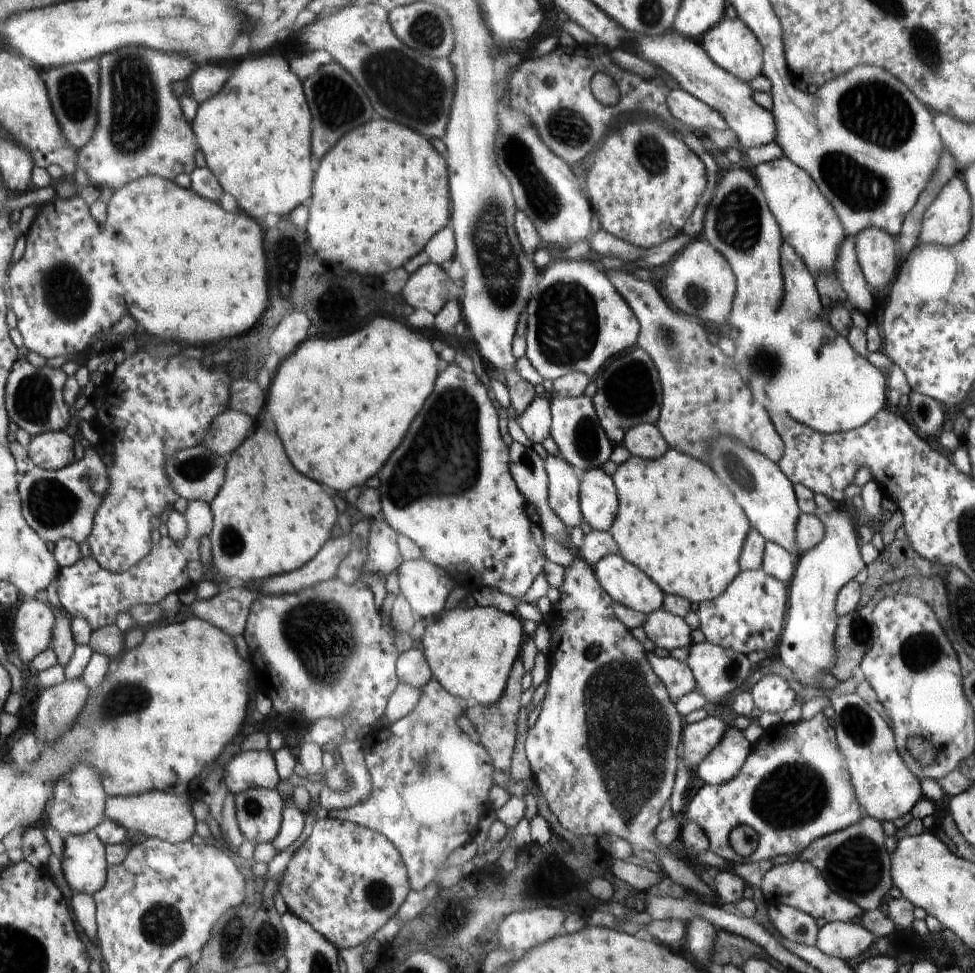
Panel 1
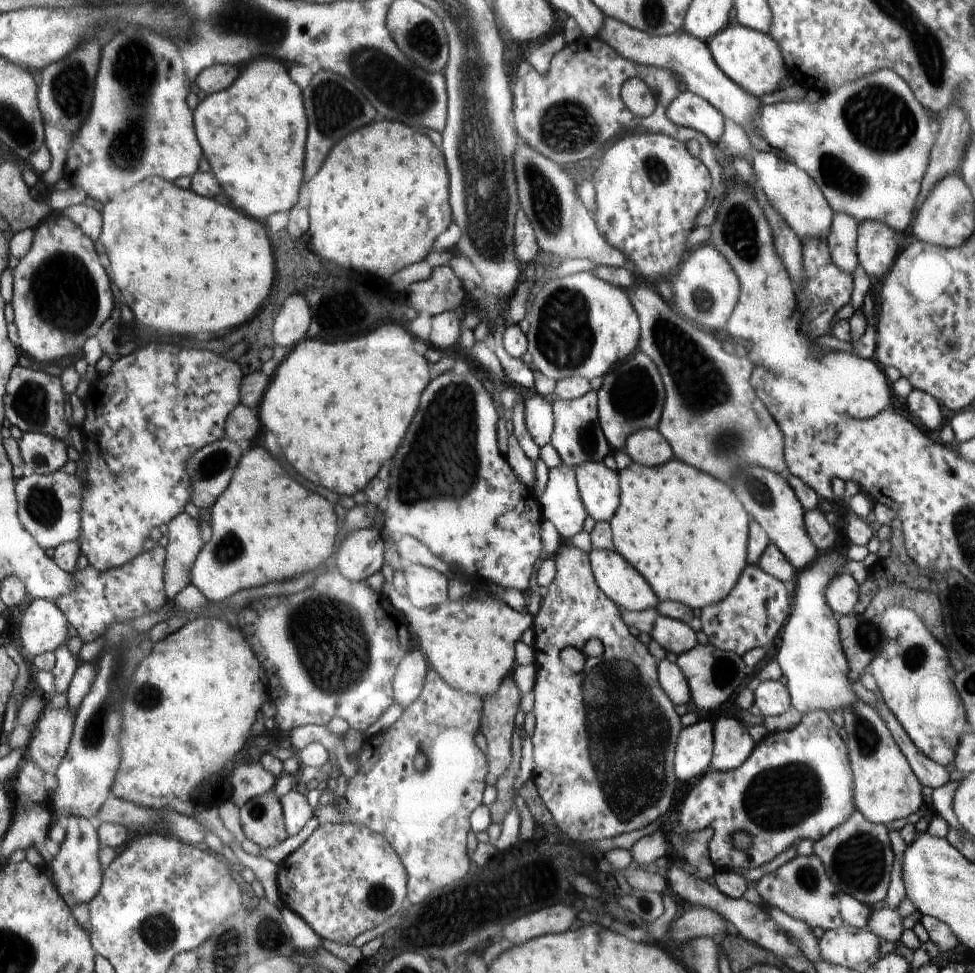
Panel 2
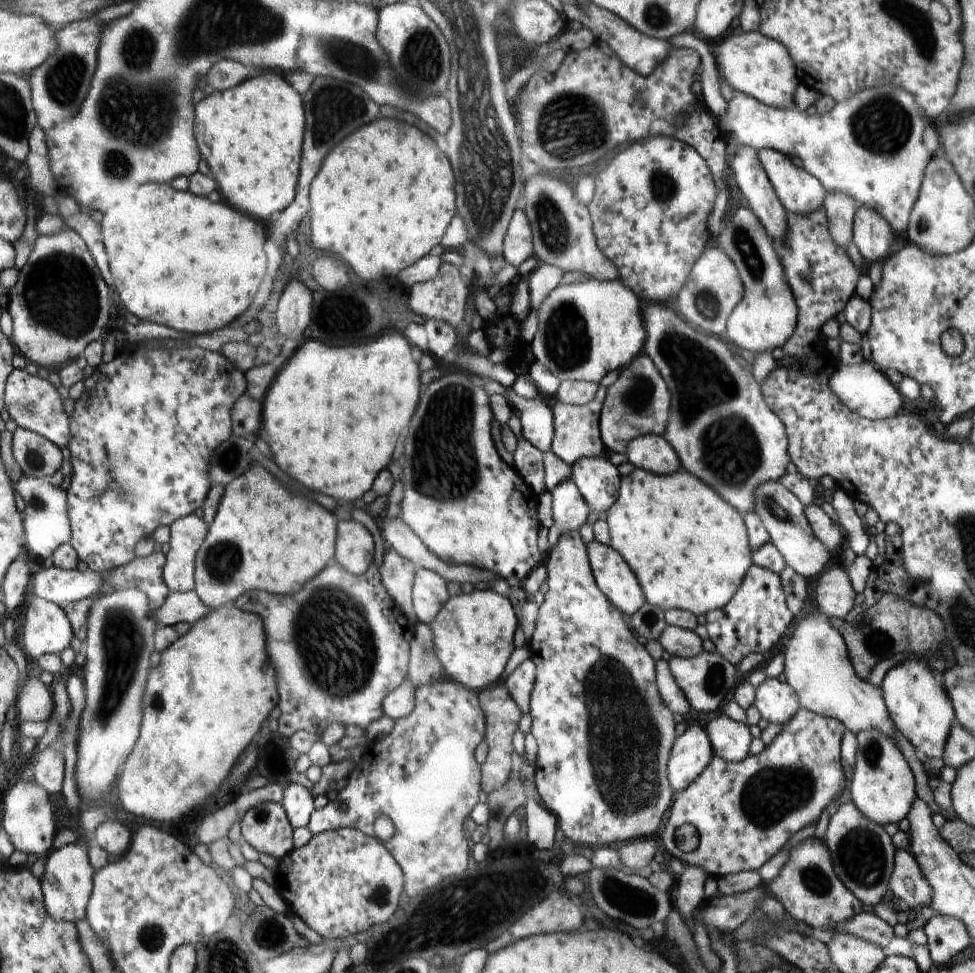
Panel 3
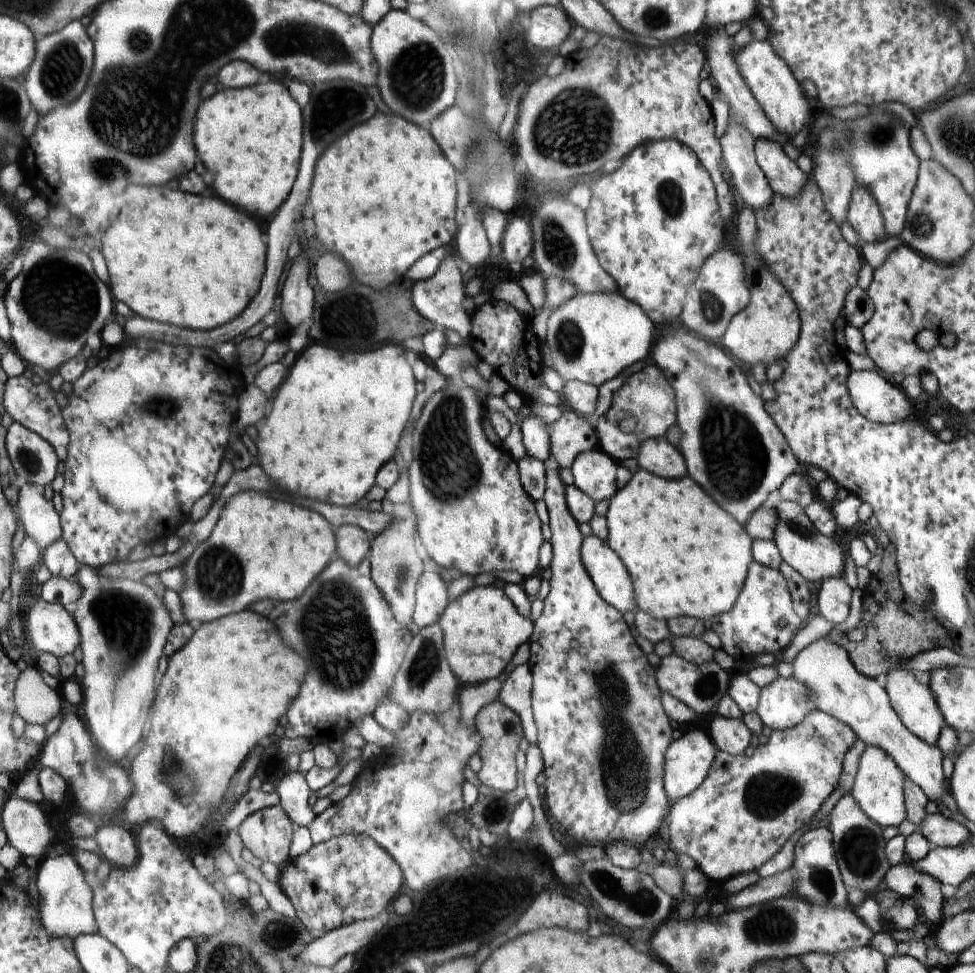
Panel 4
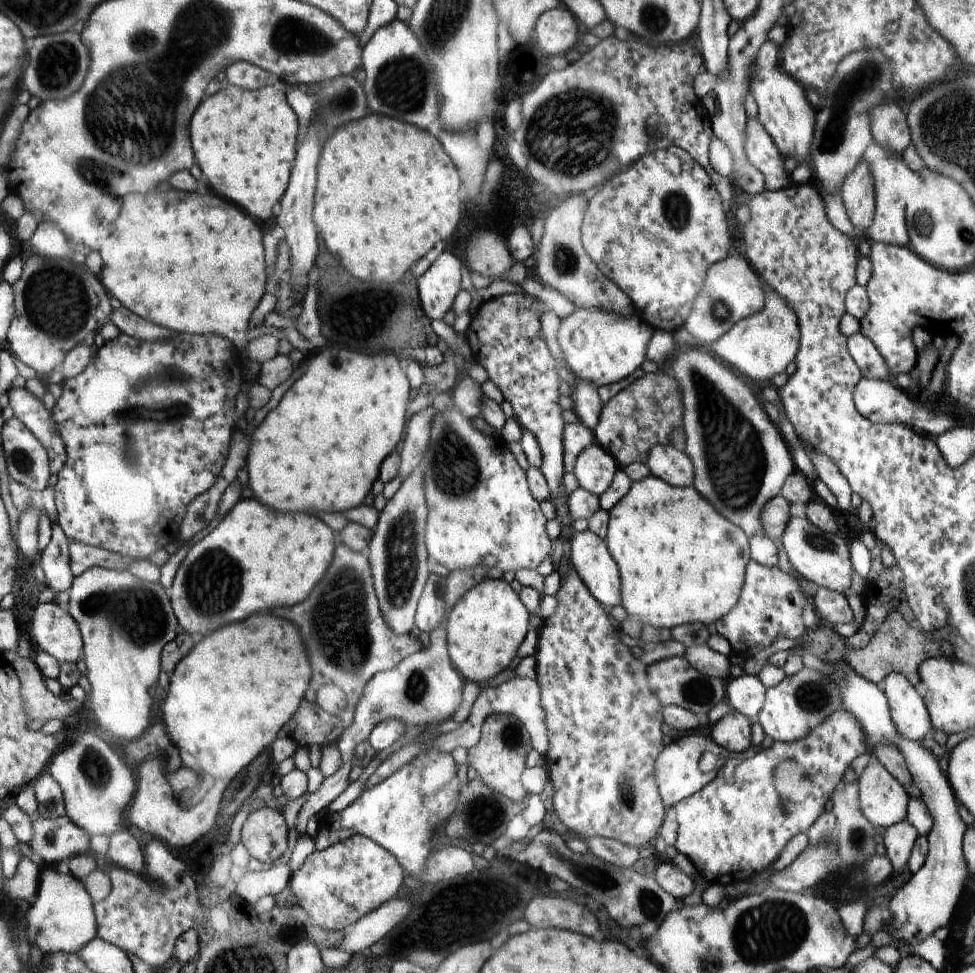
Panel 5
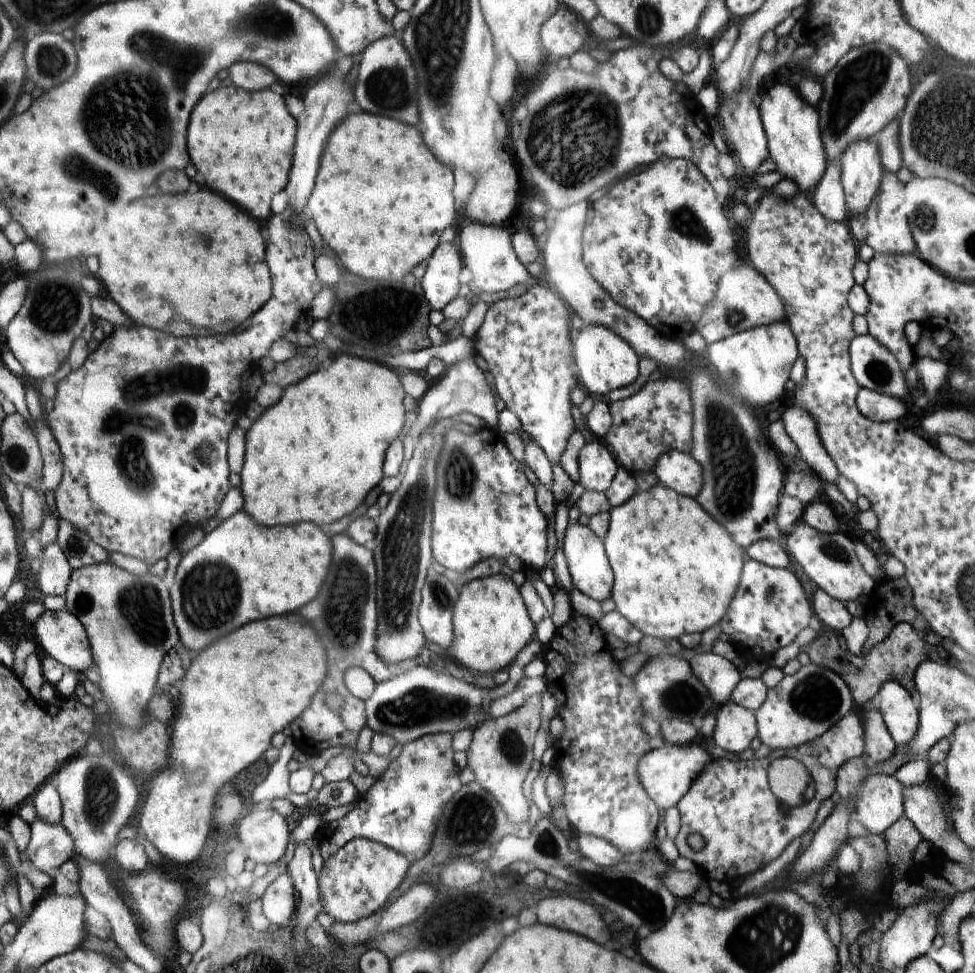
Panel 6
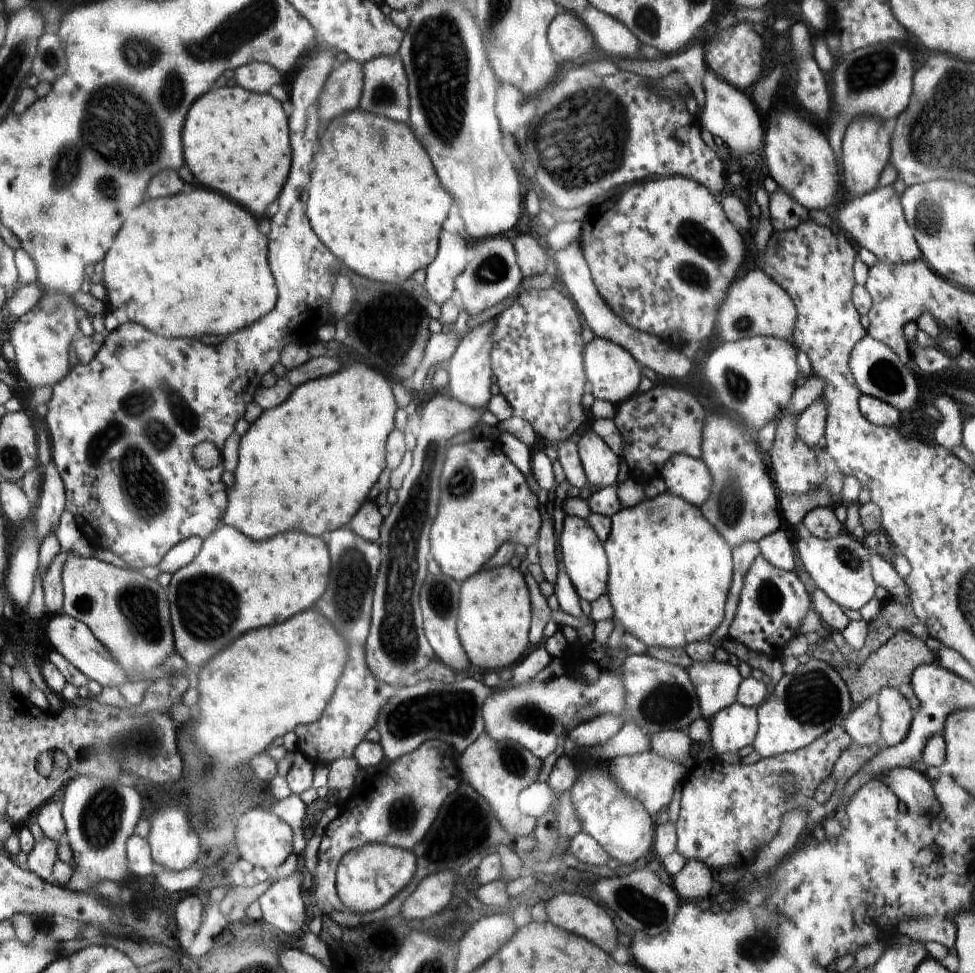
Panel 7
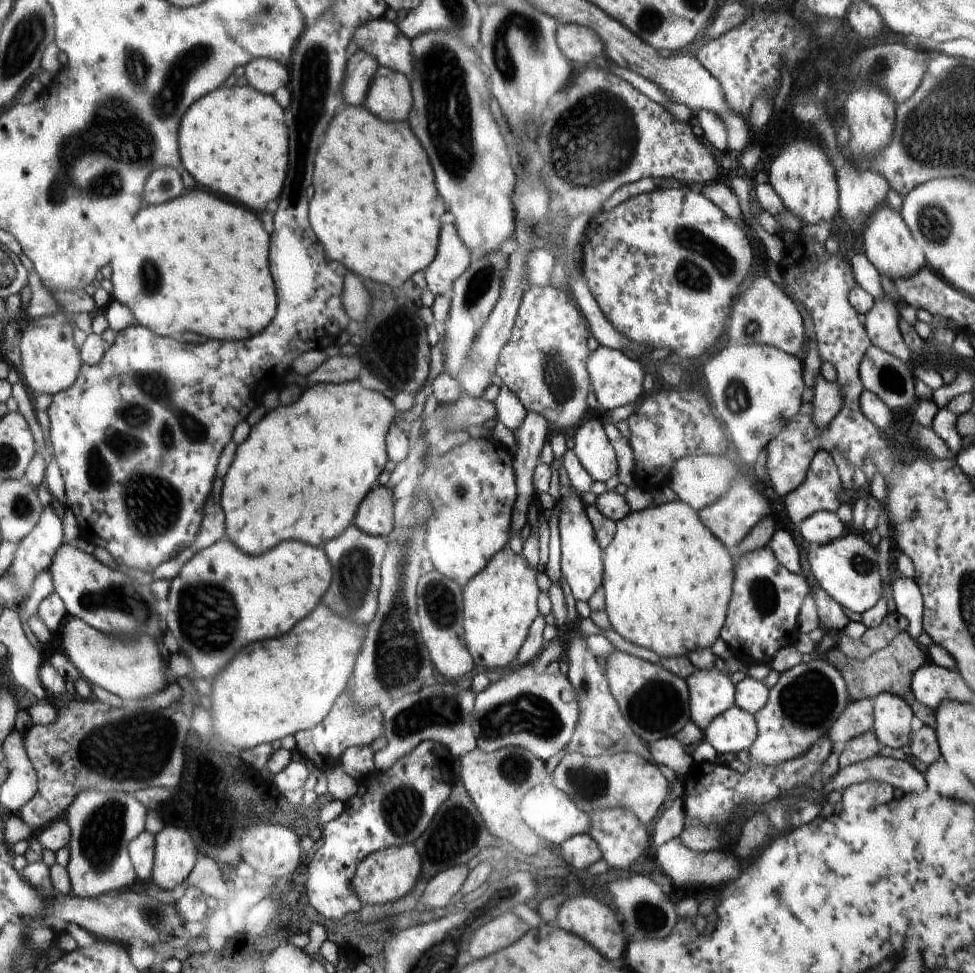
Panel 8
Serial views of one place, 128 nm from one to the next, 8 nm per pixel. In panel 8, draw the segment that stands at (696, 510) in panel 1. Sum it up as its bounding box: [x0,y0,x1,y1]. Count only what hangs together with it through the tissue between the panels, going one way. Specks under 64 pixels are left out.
[602,500,734,658]

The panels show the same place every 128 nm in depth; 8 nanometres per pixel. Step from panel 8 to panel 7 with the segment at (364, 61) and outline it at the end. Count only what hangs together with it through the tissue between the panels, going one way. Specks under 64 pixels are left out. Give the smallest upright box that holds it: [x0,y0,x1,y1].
[318,59,364,128]

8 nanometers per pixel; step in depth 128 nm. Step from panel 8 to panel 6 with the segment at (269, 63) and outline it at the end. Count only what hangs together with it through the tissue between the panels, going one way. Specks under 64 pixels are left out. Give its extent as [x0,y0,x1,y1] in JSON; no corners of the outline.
[230,62,276,91]

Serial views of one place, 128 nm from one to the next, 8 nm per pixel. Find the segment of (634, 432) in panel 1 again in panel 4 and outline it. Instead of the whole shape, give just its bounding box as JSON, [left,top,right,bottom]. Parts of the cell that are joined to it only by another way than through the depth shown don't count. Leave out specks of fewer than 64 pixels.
[636,436,689,480]

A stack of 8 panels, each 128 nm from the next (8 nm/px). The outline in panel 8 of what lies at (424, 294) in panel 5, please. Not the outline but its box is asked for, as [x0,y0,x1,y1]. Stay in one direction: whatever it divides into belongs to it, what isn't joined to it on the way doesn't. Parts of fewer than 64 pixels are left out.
[425,223,470,296]

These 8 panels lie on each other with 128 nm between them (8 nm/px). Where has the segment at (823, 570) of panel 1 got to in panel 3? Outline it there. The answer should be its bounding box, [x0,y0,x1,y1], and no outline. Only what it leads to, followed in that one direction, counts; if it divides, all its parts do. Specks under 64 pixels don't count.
[783,609,898,740]

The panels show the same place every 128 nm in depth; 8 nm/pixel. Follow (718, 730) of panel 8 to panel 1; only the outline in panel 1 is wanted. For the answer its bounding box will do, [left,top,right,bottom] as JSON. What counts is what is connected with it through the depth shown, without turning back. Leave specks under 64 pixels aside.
[694,724,750,785]

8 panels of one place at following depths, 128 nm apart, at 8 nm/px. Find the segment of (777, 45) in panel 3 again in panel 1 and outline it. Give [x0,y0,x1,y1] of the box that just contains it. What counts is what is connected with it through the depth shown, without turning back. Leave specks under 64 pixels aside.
[698,17,762,82]

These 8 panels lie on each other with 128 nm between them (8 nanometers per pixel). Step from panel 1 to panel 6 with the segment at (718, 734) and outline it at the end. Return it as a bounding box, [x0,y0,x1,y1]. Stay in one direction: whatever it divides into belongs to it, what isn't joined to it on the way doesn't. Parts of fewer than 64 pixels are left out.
[639,742,712,811]

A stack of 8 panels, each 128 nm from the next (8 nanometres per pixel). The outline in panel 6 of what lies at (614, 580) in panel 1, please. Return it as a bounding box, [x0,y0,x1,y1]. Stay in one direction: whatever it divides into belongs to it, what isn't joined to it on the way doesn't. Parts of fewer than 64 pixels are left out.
[563,522,614,602]

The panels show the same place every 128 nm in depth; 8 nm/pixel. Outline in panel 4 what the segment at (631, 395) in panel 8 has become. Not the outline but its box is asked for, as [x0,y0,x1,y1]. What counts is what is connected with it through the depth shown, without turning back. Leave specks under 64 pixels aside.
[545,292,654,387]

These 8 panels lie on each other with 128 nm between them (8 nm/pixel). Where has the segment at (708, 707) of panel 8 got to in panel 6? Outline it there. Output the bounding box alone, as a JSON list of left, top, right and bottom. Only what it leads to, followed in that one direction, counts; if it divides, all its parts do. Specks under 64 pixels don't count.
[689,652,741,706]

